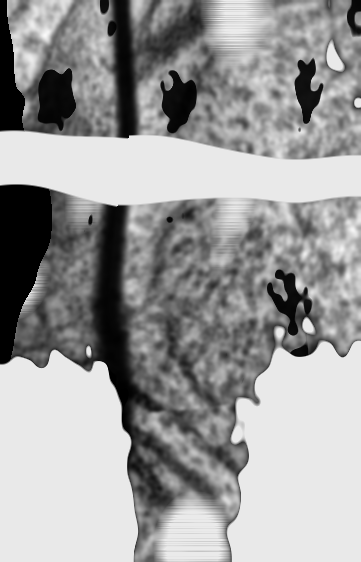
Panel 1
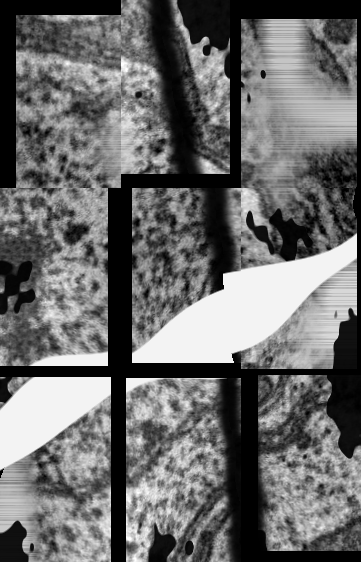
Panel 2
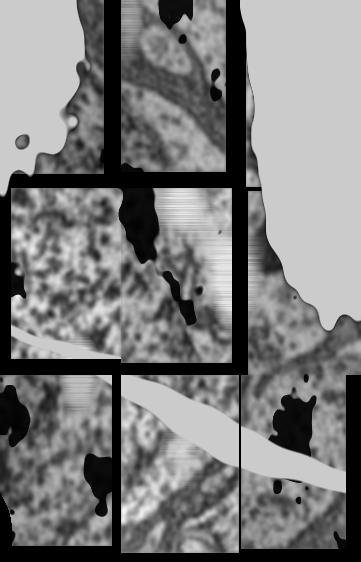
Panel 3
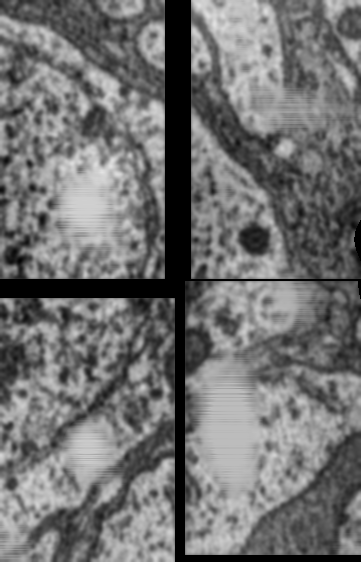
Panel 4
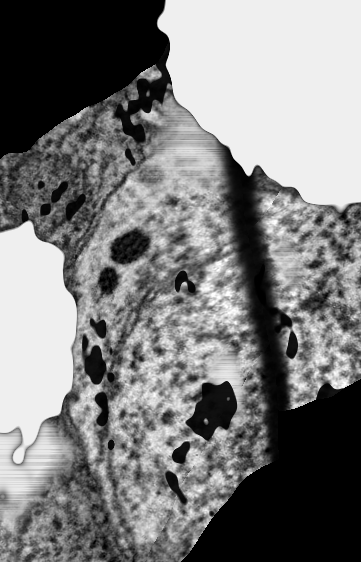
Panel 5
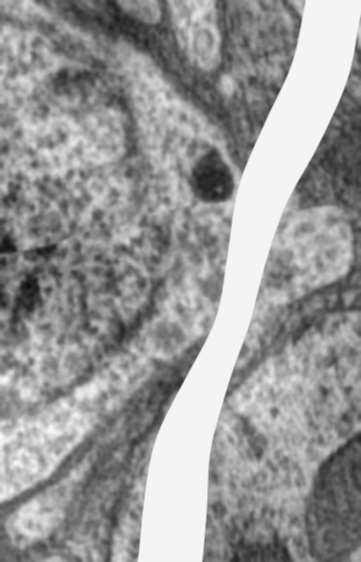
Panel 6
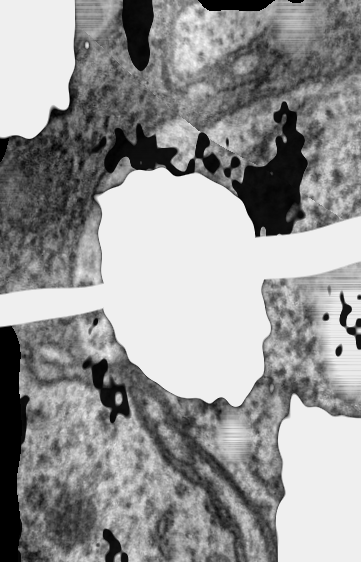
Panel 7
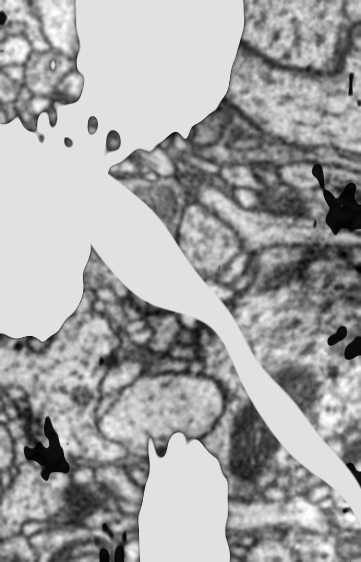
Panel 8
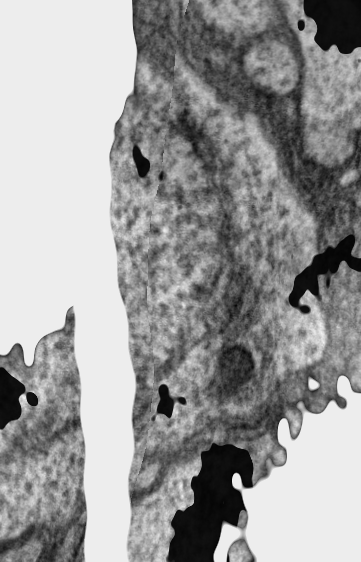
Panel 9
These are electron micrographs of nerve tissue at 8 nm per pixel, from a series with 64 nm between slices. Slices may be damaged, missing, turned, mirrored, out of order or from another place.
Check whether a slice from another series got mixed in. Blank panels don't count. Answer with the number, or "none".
8

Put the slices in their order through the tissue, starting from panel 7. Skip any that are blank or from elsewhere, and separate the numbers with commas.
7, 5, 1, 3, 6, 4, 9, 2

